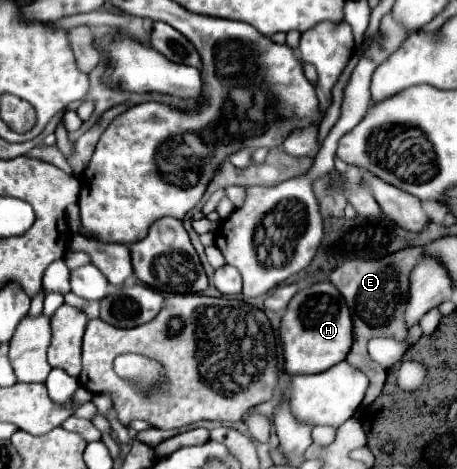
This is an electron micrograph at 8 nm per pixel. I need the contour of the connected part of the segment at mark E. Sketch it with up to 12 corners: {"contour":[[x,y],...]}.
{"contour":[[408,248],[382,260],[348,260],[330,274],[354,324],[346,362],[384,386],[368,340],[402,340]]}

